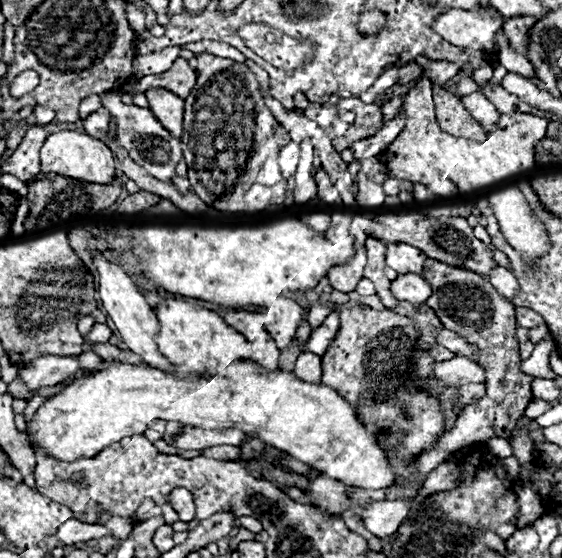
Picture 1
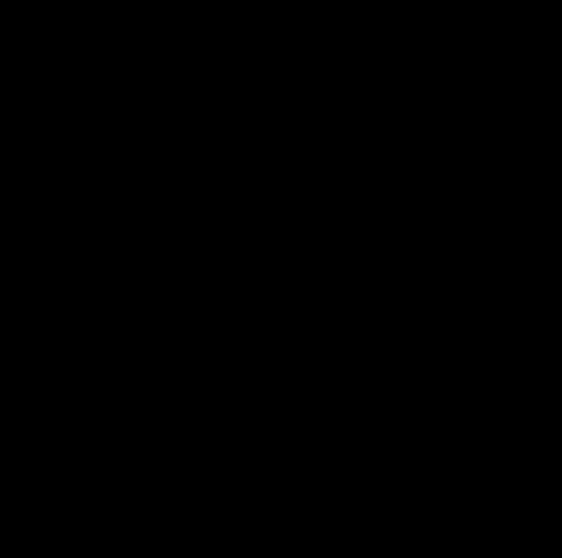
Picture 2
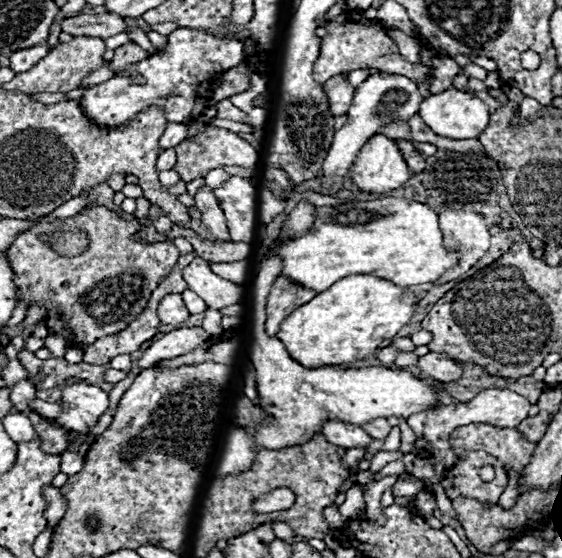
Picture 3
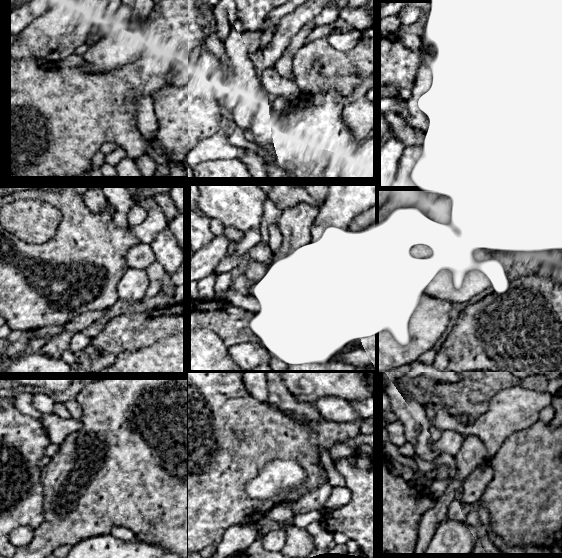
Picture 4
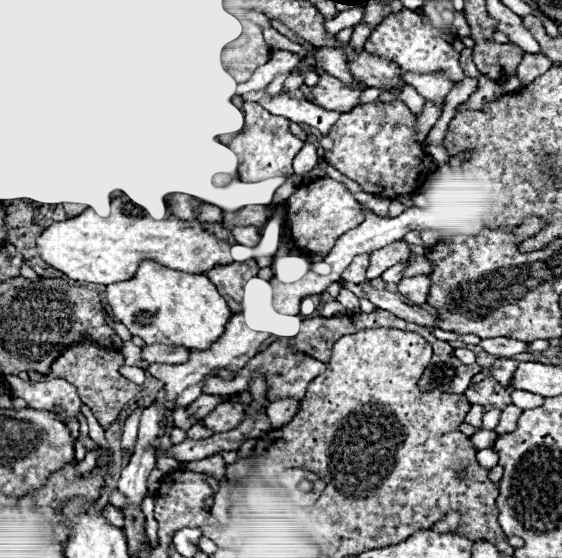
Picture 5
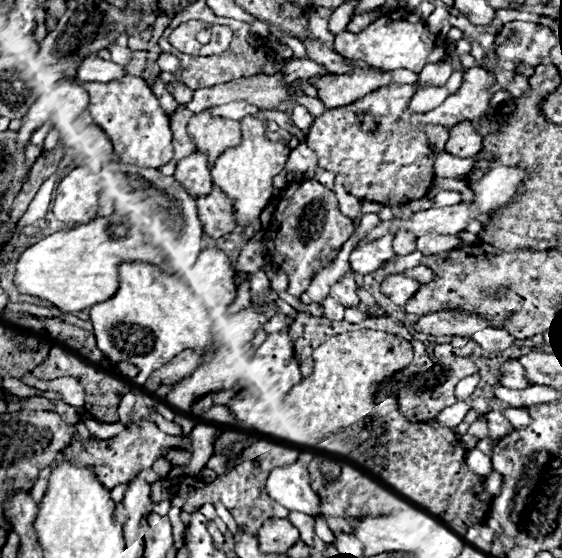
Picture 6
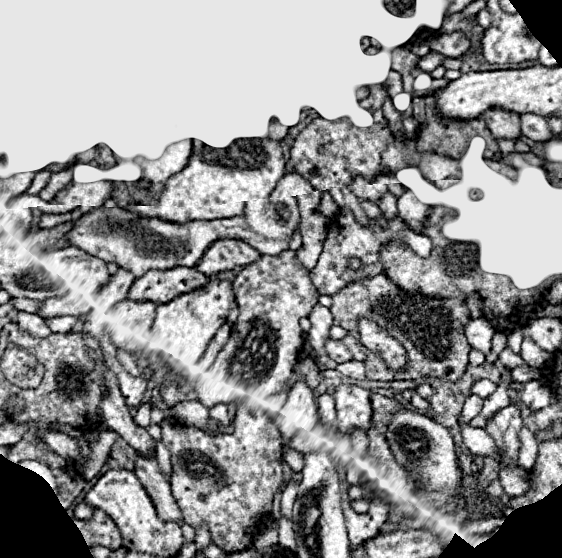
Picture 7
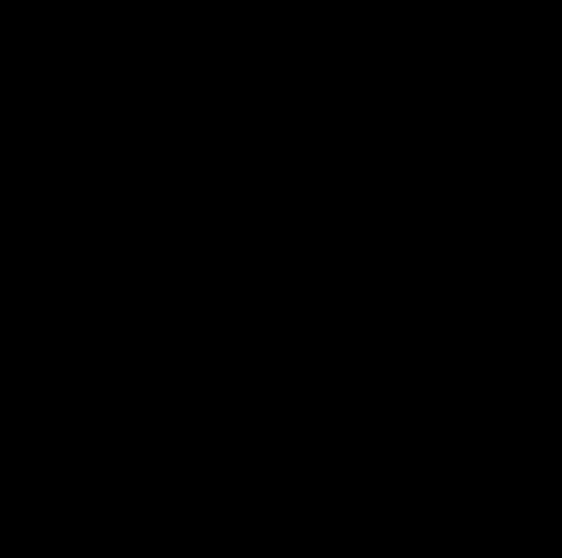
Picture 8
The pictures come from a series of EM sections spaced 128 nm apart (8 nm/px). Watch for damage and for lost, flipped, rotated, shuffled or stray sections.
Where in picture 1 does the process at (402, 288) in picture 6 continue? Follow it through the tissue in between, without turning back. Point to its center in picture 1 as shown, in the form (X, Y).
(411, 288)

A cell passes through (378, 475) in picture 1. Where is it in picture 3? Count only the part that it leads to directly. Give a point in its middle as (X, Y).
(295, 398)

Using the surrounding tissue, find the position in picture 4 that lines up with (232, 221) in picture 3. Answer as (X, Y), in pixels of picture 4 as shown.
(211, 200)

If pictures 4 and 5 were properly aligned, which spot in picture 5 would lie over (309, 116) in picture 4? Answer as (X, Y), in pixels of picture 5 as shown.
(262, 109)

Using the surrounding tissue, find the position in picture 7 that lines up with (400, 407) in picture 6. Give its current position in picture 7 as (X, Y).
(448, 311)

